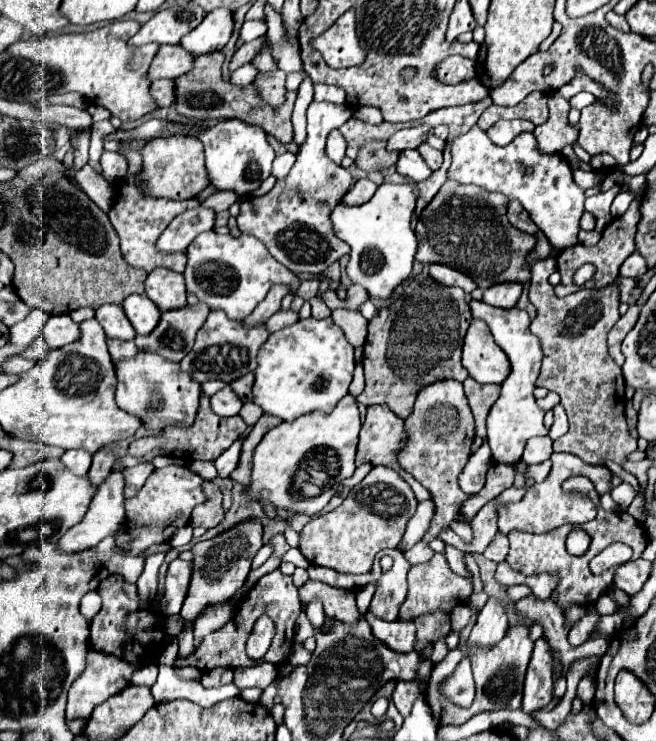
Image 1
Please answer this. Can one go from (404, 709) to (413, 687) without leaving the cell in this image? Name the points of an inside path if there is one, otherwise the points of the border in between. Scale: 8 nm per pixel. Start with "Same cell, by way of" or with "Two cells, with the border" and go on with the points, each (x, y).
Same cell, by way of (409, 698)

